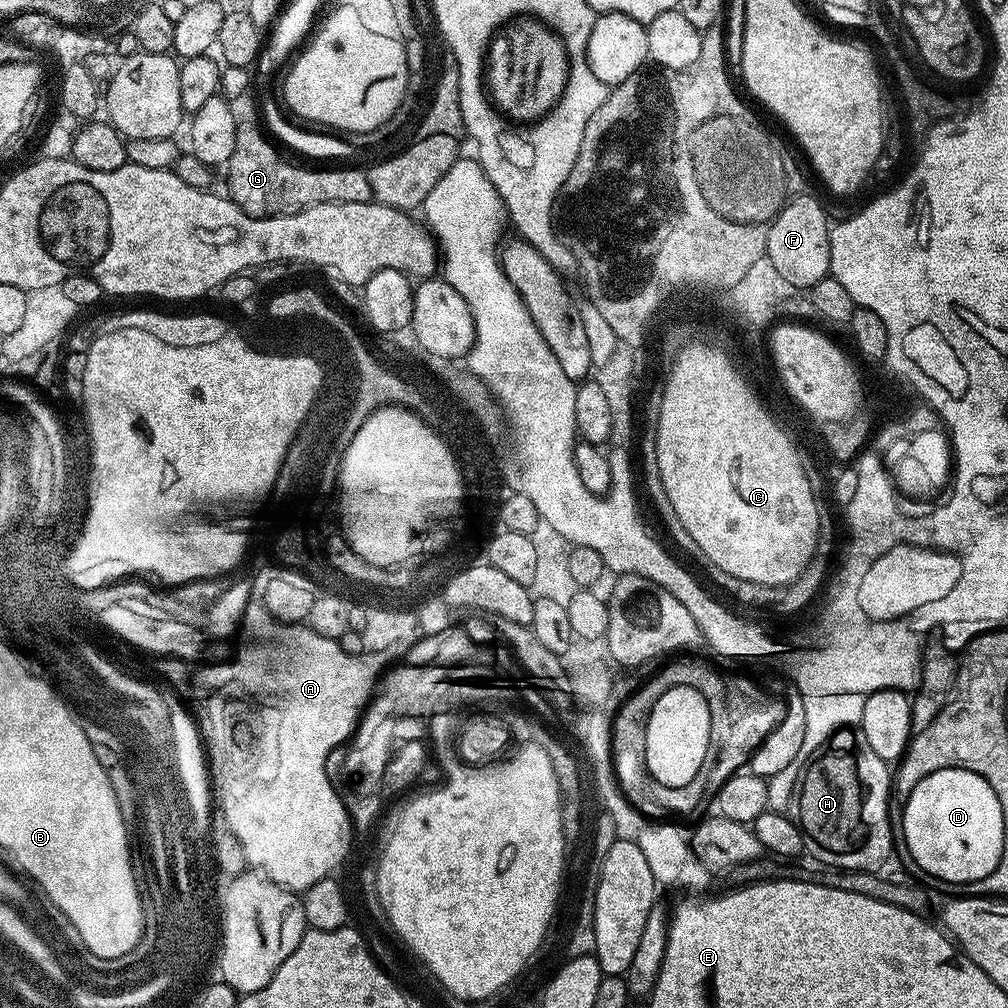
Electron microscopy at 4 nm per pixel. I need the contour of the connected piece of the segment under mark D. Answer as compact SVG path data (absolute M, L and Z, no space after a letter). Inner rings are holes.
M947 768L946 770L938 770L937 772L929 772L923 778L922 782L918 782L918 786L914 786L914 790L907 793L904 804L904 844L908 847L908 852L912 855L912 860L925 872L928 876L940 880L944 884L973 884L982 878L986 878L986 874L990 874L994 870L994 866L998 866L998 862L1002 858L1002 854L1006 851L1004 844L1004 824L1006 817L1002 814L1002 806L1000 800L994 794L994 790L981 776L974 774L965 768Z

